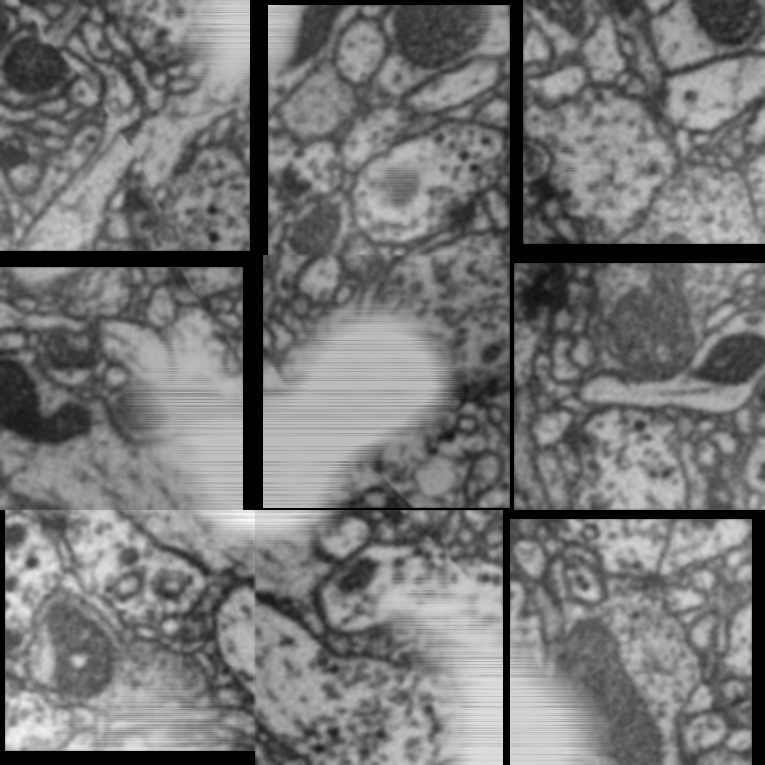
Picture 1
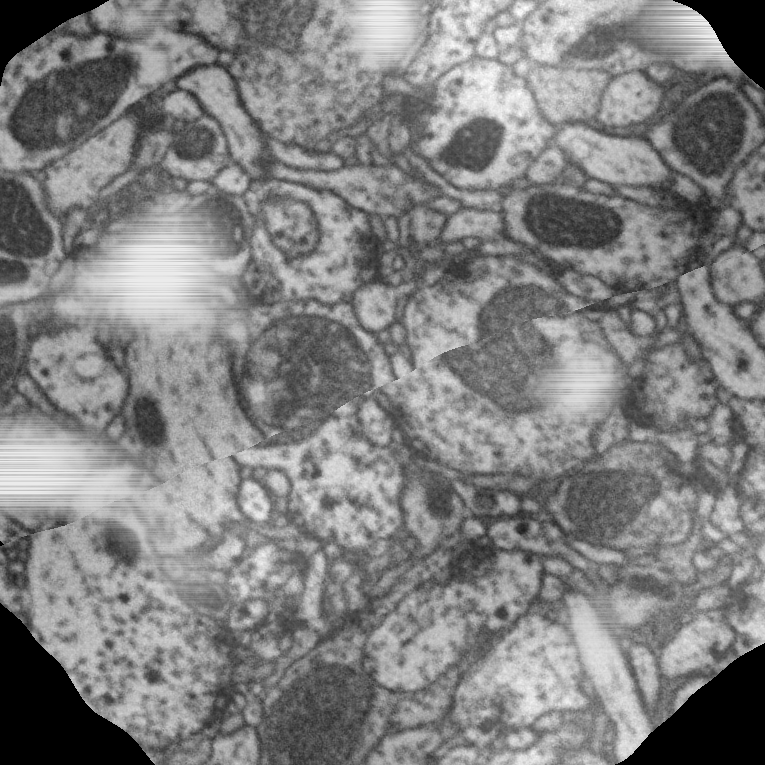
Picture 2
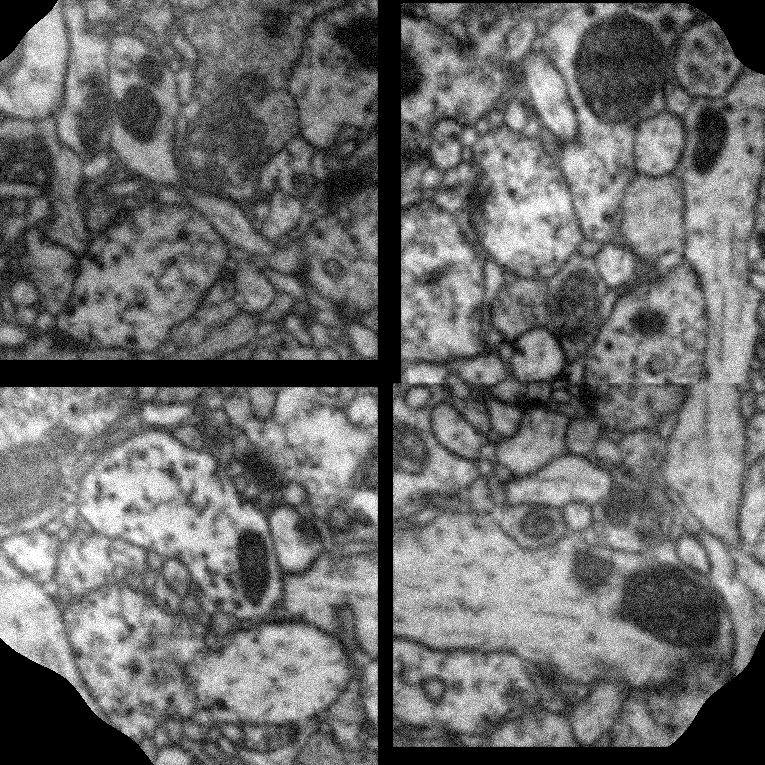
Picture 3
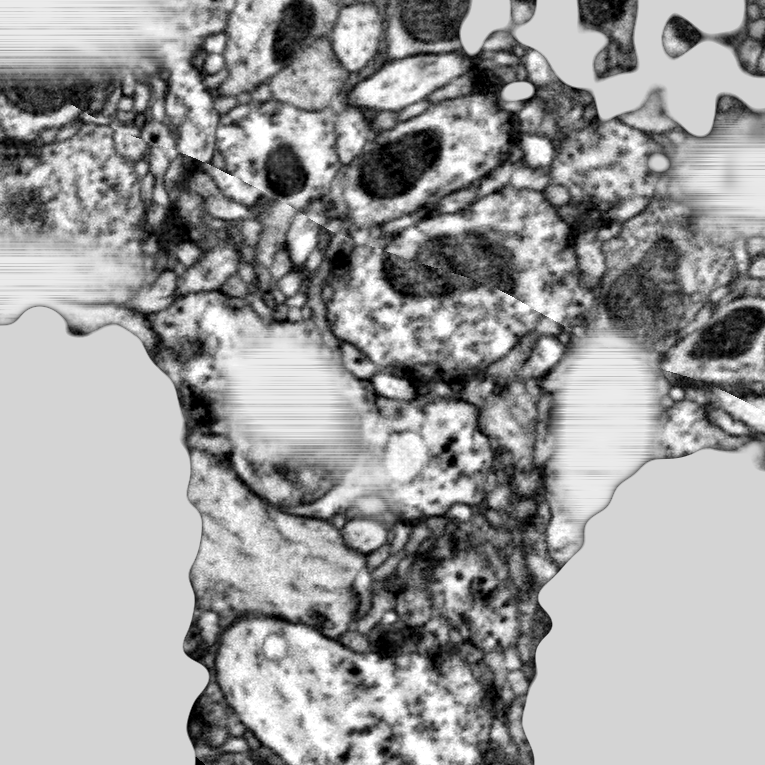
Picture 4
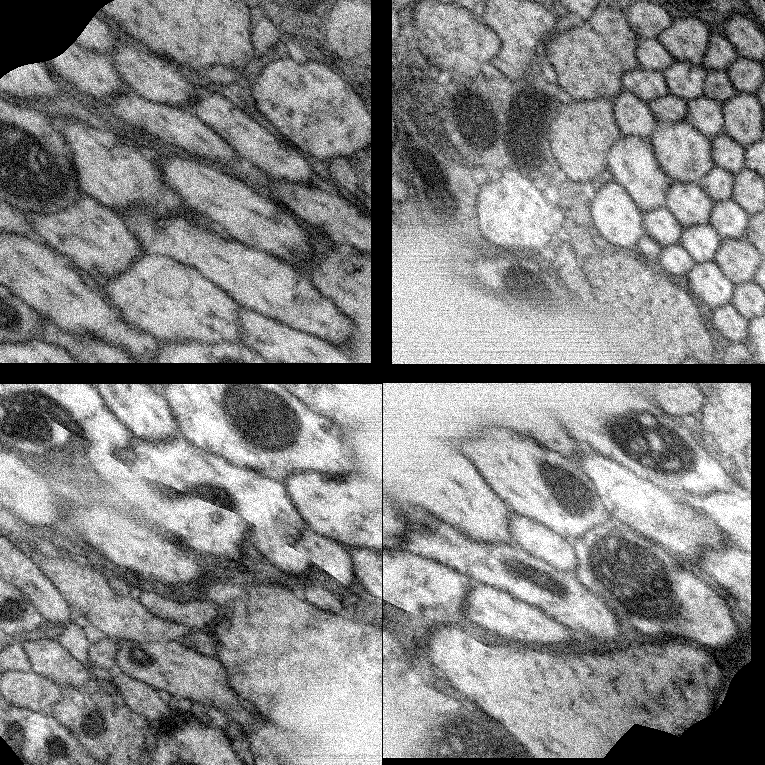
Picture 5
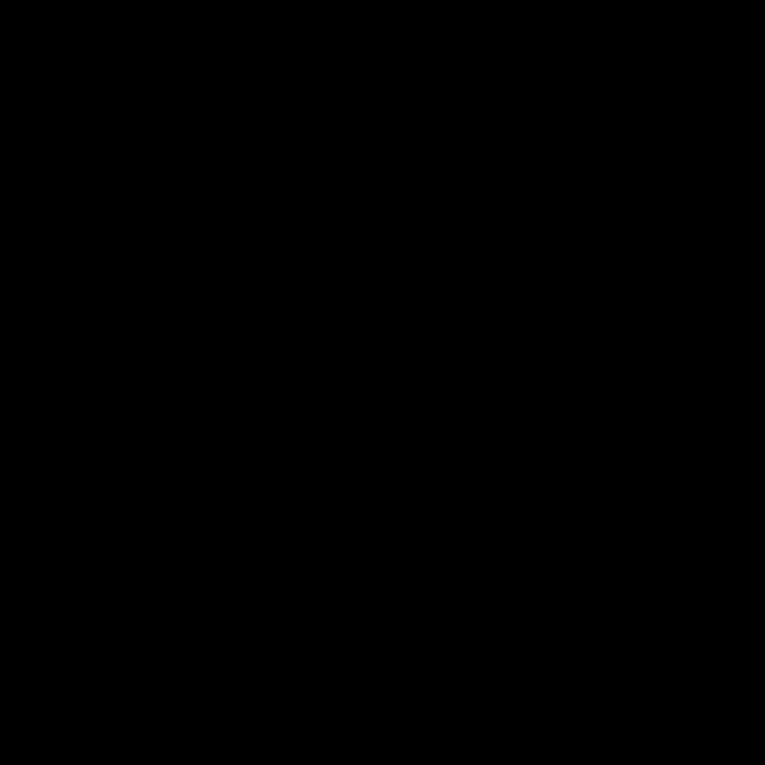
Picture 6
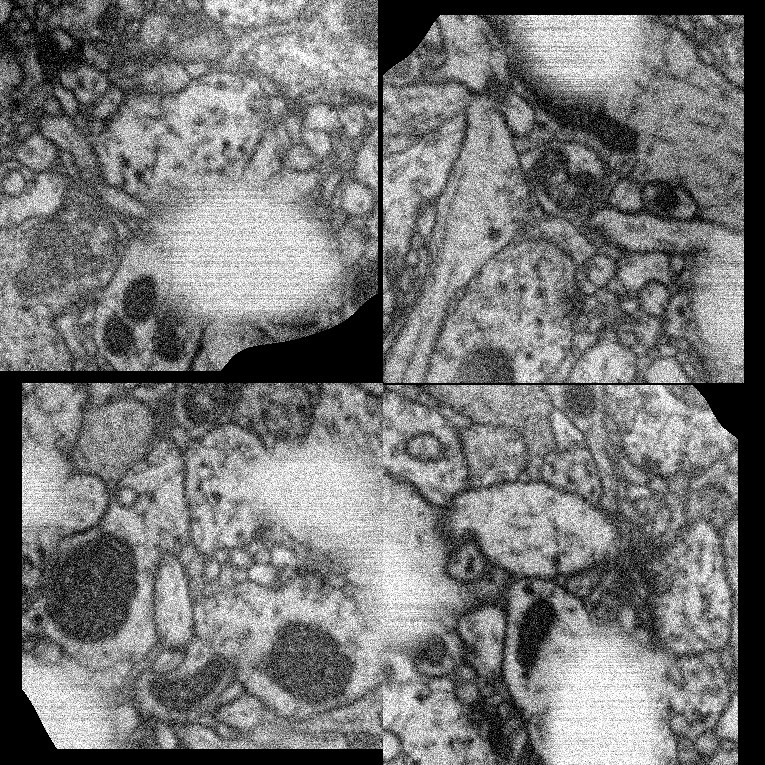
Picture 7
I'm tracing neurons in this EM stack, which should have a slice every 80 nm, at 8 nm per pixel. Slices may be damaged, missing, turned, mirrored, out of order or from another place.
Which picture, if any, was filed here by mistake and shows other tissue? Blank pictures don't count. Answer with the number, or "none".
5

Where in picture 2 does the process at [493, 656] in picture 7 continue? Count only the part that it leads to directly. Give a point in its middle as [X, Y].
[252, 498]

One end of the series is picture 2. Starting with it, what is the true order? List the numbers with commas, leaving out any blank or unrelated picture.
2, 4, 1, 3, 7

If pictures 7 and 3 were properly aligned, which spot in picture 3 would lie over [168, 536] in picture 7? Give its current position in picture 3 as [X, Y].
[567, 146]

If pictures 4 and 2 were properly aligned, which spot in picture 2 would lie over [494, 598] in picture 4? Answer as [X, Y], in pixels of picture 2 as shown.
[295, 635]

